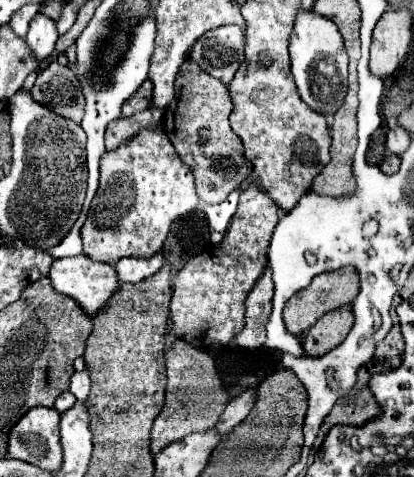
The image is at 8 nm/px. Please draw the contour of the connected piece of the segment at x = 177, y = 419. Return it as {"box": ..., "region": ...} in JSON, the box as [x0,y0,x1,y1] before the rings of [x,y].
{"box":[151,339,227,453],"region":[[[175,339],[165,349],[167,361],[167,397],[161,413],[151,429],[151,453],[159,453],[165,445],[183,439],[189,433],[205,433],[213,429],[227,405],[227,393],[217,375],[215,363],[207,351]]]}

